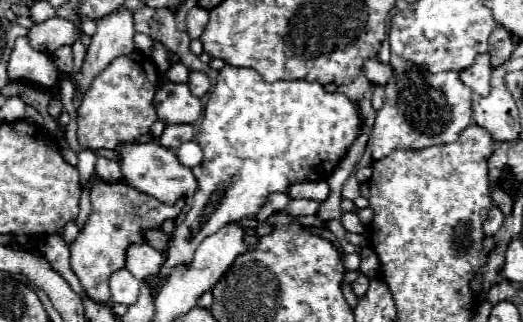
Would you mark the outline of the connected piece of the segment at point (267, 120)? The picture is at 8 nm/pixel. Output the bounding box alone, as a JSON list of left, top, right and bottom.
[161,66,359,276]

